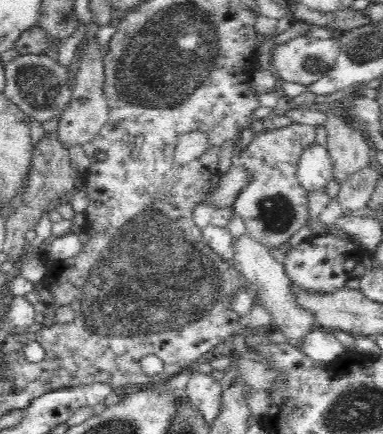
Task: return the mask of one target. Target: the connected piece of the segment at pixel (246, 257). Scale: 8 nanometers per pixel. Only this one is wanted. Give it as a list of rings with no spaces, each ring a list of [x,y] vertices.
[[[246,233],[239,238],[233,241],[233,257],[236,257],[240,264],[240,273],[246,277],[252,291],[258,295],[262,308],[273,315],[273,327],[277,326],[283,332],[285,341],[291,346],[300,349],[302,337],[314,330],[314,325],[316,325],[314,314],[312,311],[303,310],[303,307],[297,304],[295,292],[291,290],[292,283],[287,278],[284,266],[276,261],[273,255],[270,255],[268,247],[255,242]]]

